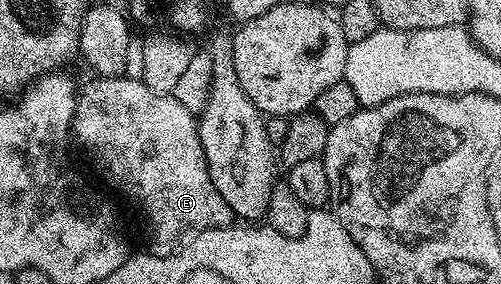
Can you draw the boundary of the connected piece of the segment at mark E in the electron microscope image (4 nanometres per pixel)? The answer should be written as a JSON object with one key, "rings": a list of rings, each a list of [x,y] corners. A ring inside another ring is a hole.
{"rings":[[[125,74],[94,78],[87,88],[83,87],[78,93],[72,125],[73,139],[86,144],[87,150],[106,171],[107,178],[138,207],[150,231],[150,244],[154,247],[151,249],[170,250],[187,239],[186,232],[197,234],[213,228],[228,228],[235,223],[236,215],[209,176],[198,125],[195,113],[184,110],[175,96],[149,89],[142,79],[132,80]]]}

